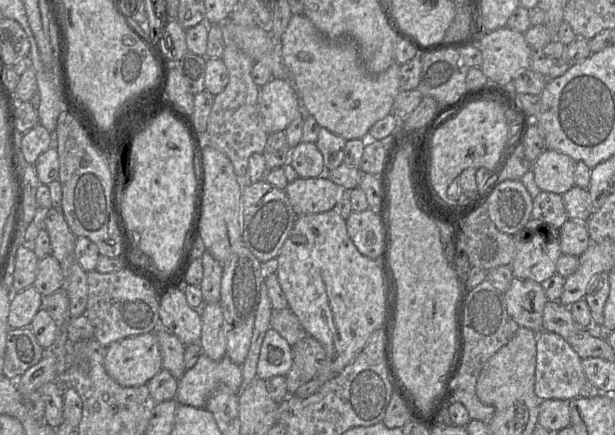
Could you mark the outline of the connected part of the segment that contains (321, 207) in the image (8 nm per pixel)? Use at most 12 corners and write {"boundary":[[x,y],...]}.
{"boundary":[[325,175],[284,189],[297,216],[332,210],[344,190]]}

